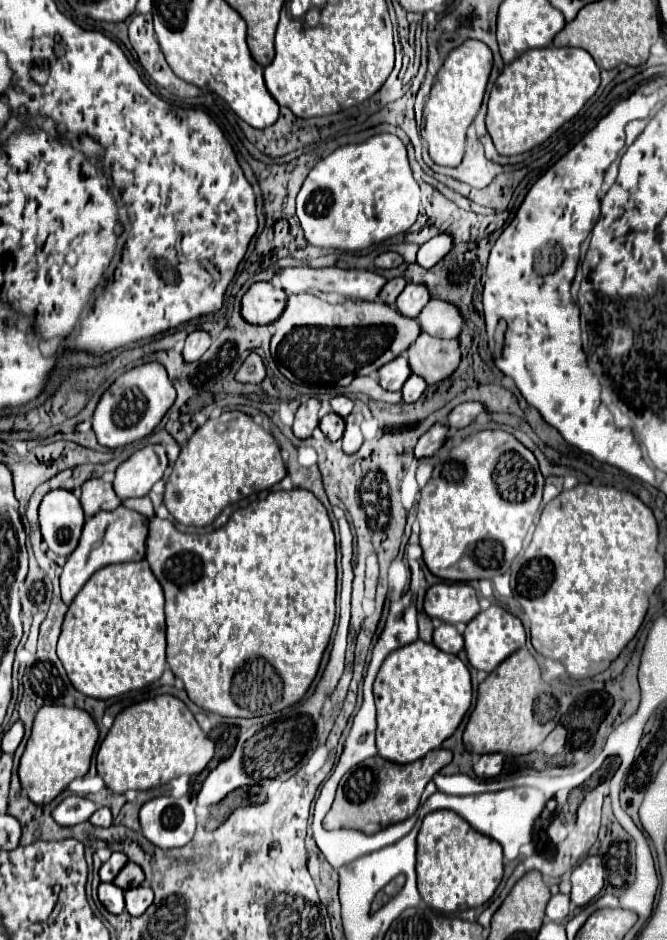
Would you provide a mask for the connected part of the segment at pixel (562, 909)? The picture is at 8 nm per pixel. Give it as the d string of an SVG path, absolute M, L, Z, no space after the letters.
M564 894L552 896L546 906L546 918L552 922L564 922L568 916L570 916L570 898Z

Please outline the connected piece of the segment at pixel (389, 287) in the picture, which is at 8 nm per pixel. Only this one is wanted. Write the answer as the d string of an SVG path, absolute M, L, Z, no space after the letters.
M392 278L384 288L382 288L382 292L380 292L380 300L382 302L388 302L390 306L394 306L396 304L396 298L400 296L400 292L406 288L406 280L404 278Z

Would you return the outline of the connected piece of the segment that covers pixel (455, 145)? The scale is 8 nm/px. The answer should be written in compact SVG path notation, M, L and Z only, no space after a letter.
M466 40L462 46L452 50L444 60L432 86L430 98L424 106L424 126L422 126L422 138L428 146L430 158L436 164L458 166L462 162L466 128L472 124L482 106L490 70L492 70L492 50L480 40Z

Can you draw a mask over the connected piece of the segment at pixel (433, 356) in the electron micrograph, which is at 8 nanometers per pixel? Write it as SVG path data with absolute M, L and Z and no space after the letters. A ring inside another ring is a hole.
M422 332L406 356L416 376L422 376L428 384L438 384L458 368L462 352L458 340L440 340Z

